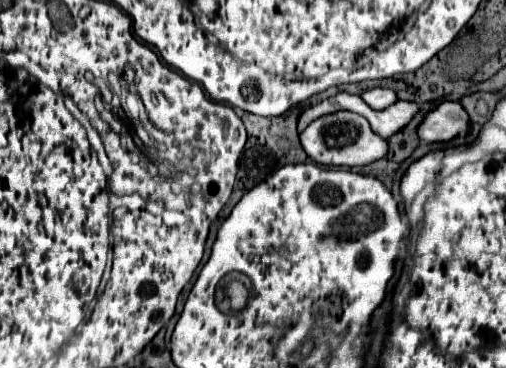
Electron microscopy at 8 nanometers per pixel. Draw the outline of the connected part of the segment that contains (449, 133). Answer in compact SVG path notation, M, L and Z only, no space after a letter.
M443 101L435 111L427 113L417 135L427 143L447 143L461 133L469 133L469 125L469 115L461 103Z

